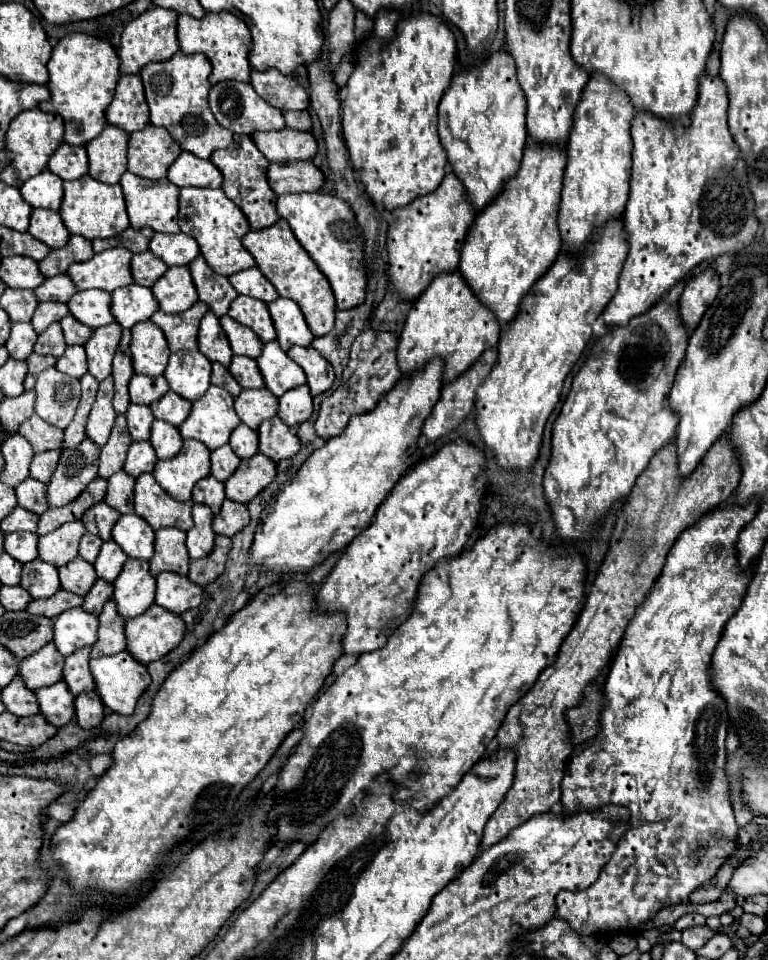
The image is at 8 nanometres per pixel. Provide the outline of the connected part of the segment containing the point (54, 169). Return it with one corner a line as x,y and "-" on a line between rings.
60,144
58,150
50,156
48,170
62,180
76,180
88,172
88,158
84,146

